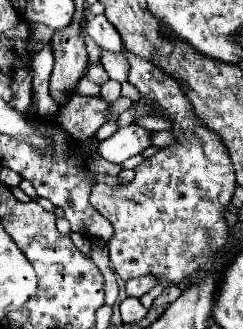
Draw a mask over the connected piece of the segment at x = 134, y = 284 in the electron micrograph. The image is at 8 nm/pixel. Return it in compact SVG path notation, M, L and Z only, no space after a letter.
M142 276L142 278L132 278L126 282L126 294L140 298L146 292L150 292L156 286L156 280L152 280L152 276Z

